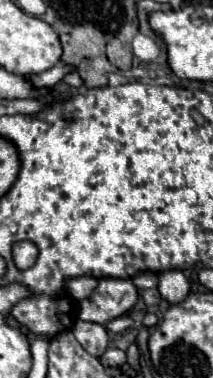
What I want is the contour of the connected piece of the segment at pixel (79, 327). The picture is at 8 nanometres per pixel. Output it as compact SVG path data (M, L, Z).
M76 321L74 329L72 329L74 337L78 339L78 343L90 353L100 357L106 347L108 347L108 331L104 325L98 323L88 323L88 321Z

